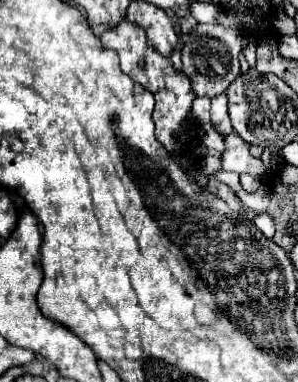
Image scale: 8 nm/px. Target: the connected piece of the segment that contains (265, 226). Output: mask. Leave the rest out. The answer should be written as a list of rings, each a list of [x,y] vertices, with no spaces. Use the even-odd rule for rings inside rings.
[[[263,213],[263,217],[261,219],[254,219],[254,224],[256,227],[270,239],[272,235],[274,235],[274,226],[273,220],[267,213]]]

